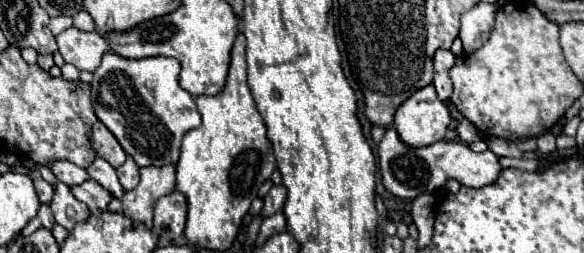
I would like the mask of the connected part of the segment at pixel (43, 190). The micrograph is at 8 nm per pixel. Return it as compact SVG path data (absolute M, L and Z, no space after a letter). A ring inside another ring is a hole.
M37 171L33 173L33 181L35 181L35 191L37 191L37 195L39 195L39 201L41 201L41 203L49 203L49 201L53 199L53 193L55 193L53 185L49 185L47 181L43 181Z

